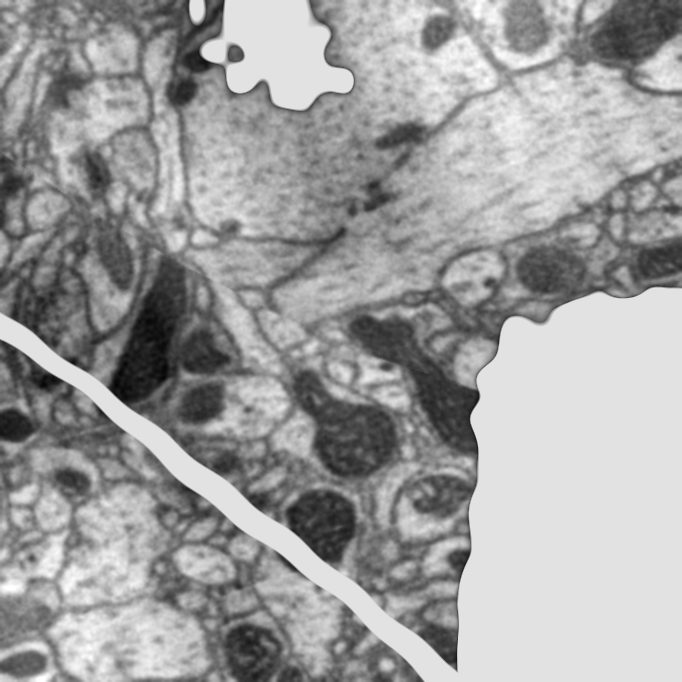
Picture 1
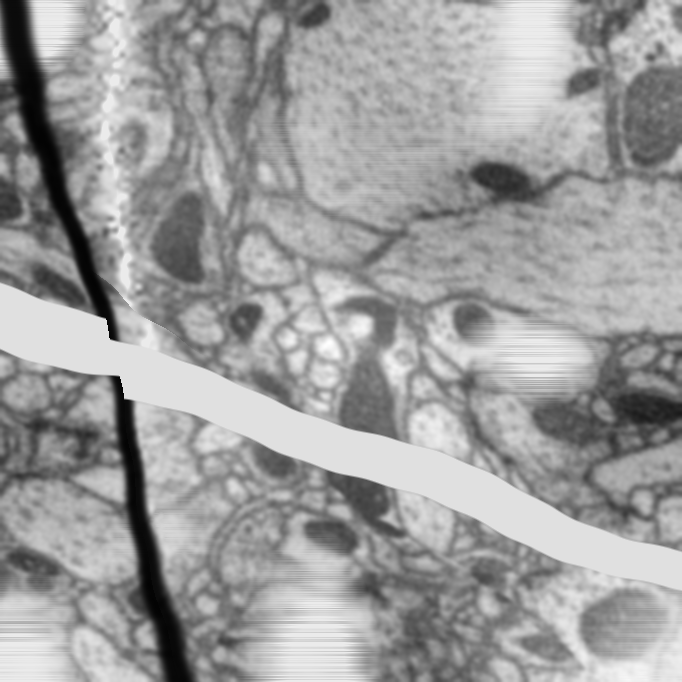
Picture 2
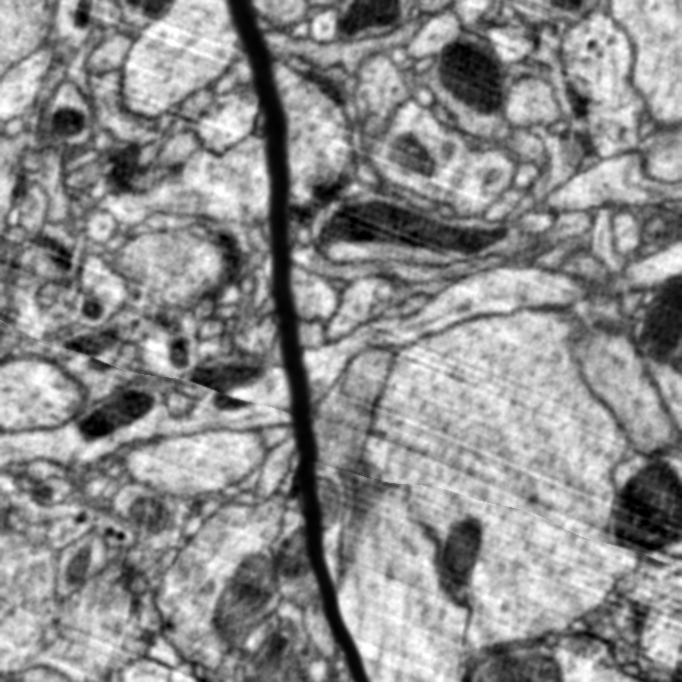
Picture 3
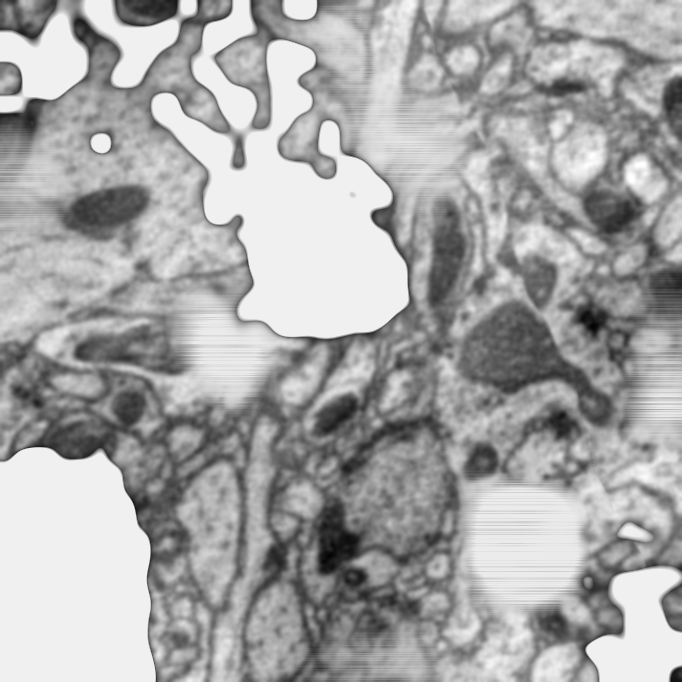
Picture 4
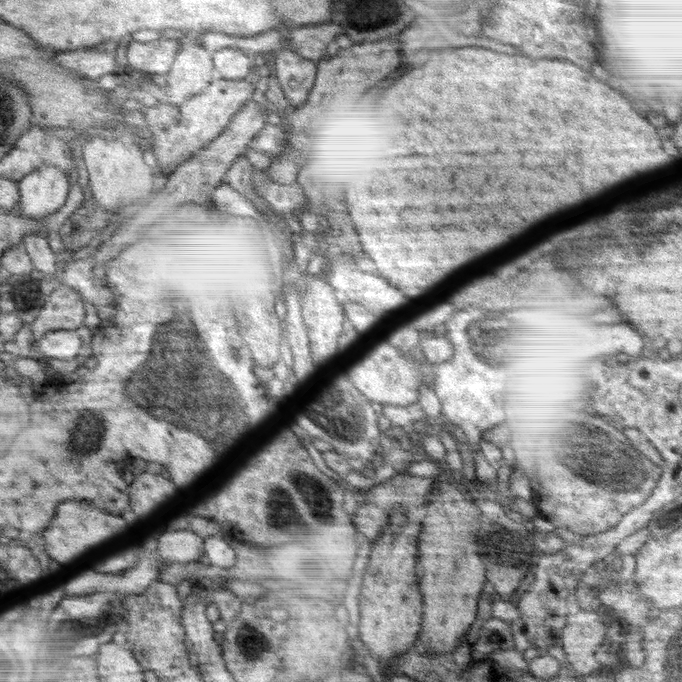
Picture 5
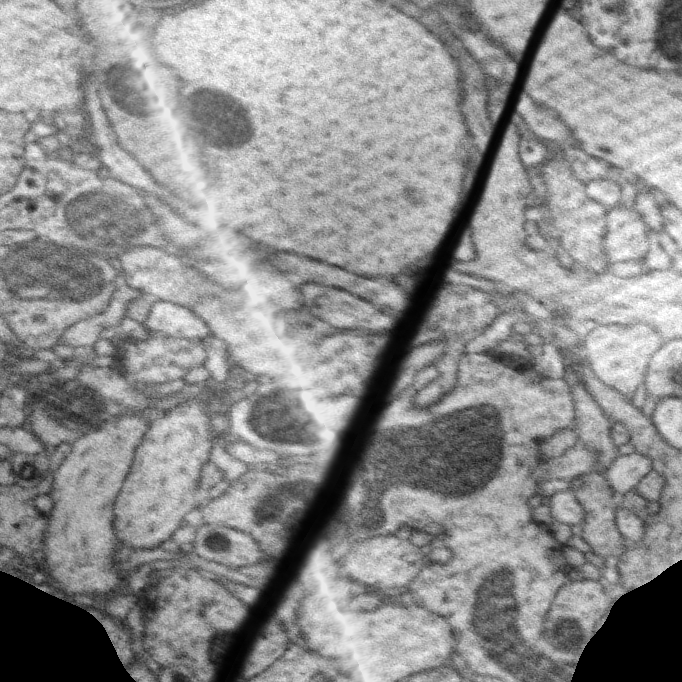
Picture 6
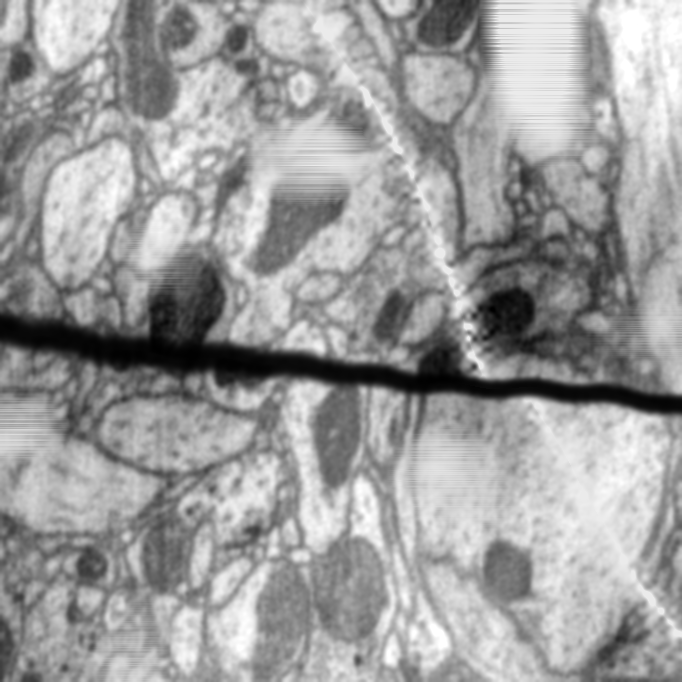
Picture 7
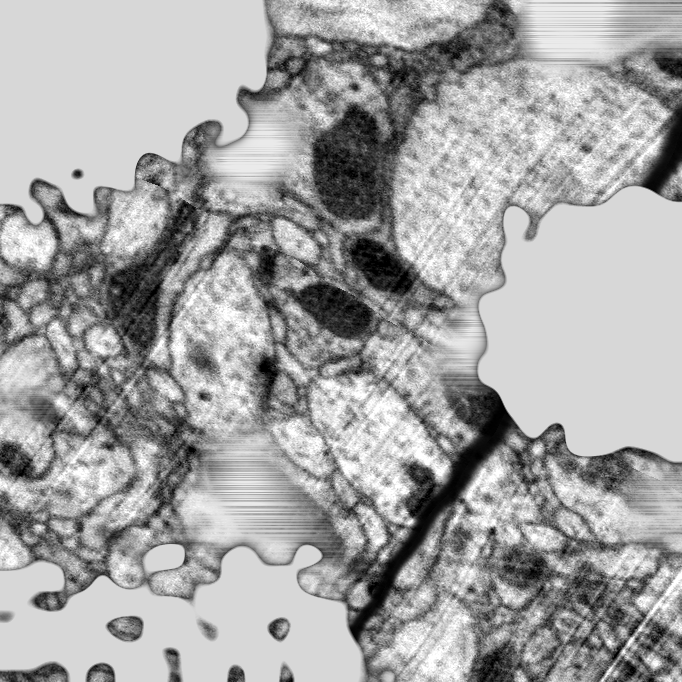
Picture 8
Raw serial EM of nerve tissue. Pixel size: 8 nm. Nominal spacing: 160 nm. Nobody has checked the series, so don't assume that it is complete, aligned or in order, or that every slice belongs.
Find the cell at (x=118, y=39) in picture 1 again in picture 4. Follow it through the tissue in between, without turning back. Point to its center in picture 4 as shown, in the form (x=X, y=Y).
(x=463, y=60)

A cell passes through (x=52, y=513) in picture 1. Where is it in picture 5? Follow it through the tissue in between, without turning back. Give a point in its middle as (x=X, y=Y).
(x=8, y=414)

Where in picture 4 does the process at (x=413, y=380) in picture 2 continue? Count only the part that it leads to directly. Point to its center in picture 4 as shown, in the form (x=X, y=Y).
(x=183, y=441)

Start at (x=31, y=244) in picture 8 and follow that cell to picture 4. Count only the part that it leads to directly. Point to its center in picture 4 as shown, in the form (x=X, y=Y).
(x=644, y=179)

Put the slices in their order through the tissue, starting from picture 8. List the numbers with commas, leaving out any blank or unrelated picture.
8, 7, 6, 5, 4, 3, 2, 1

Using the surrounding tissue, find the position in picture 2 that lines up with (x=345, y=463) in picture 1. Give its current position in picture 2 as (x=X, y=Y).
(x=248, y=470)

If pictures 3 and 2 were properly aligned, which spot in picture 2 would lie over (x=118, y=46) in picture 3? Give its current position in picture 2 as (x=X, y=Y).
(x=86, y=594)

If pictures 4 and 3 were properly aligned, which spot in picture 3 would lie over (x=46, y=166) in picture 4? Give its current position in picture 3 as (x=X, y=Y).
(x=496, y=639)

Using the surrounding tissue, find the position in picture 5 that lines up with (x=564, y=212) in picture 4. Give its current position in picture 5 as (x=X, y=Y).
(x=132, y=210)

